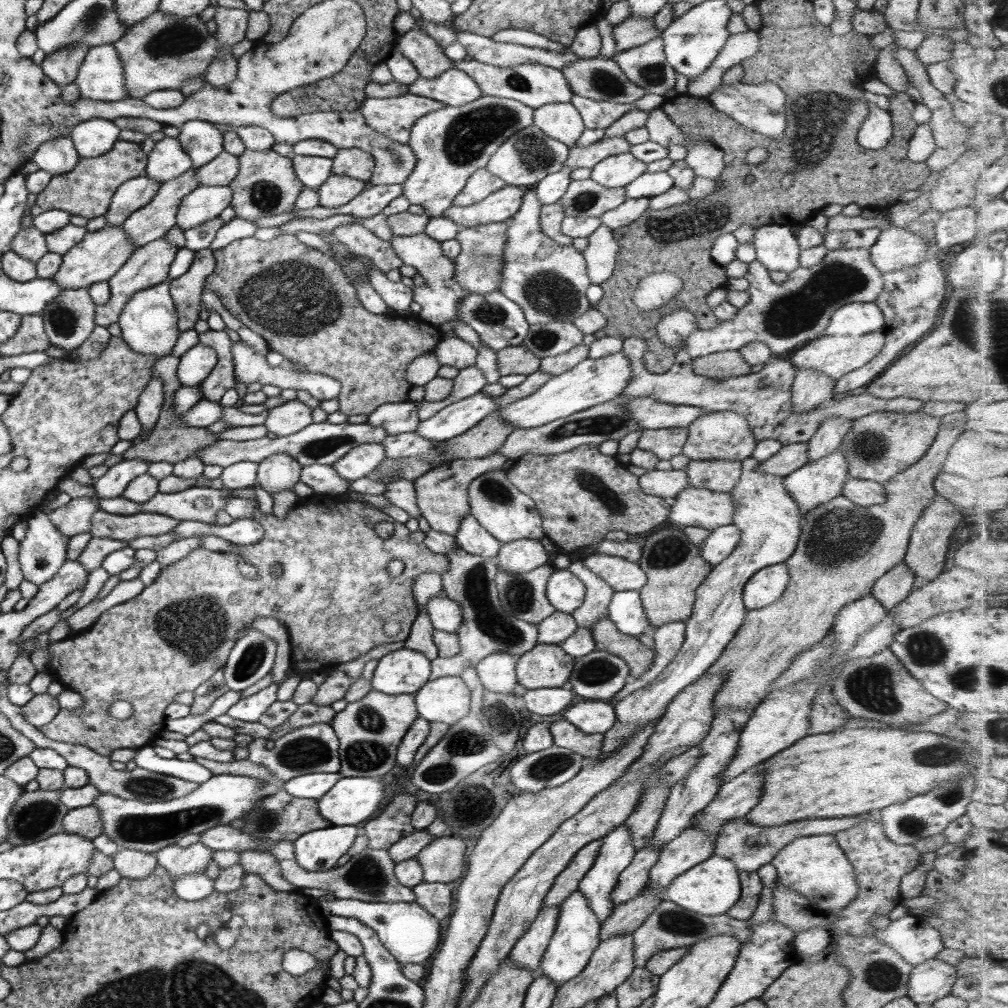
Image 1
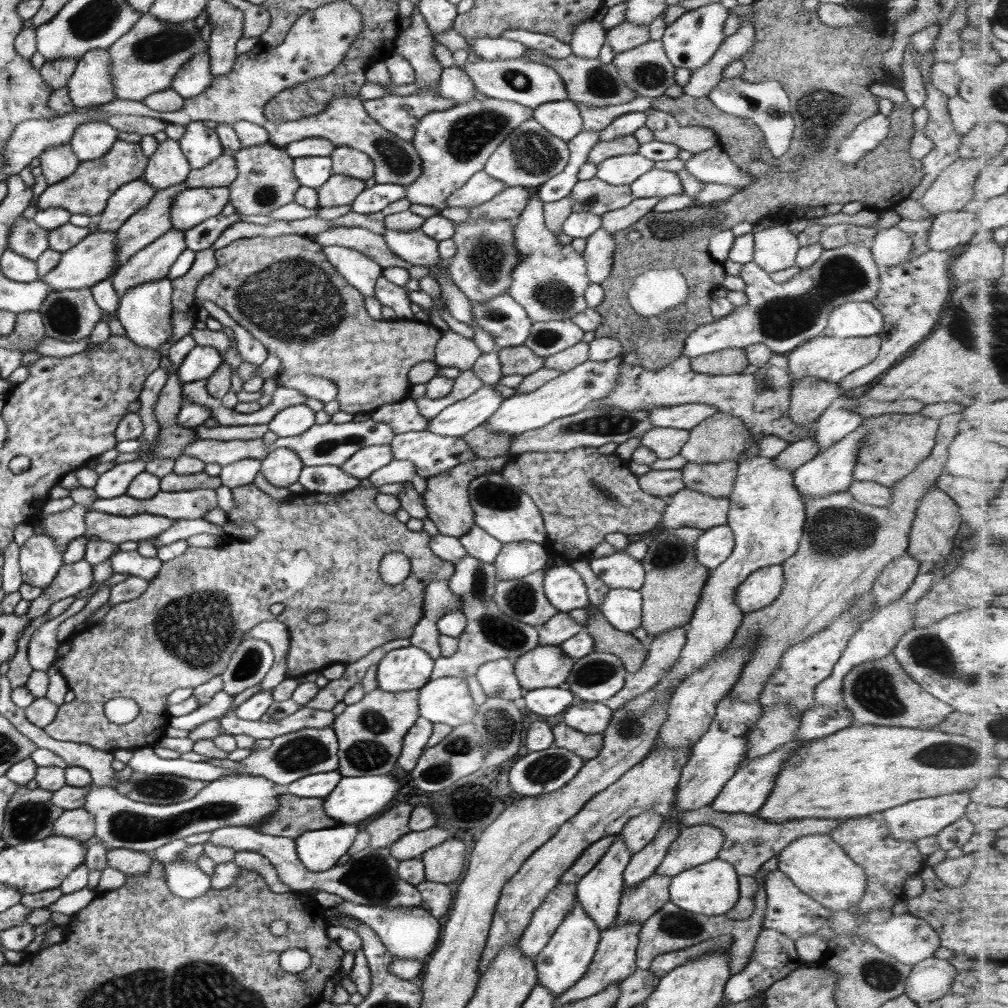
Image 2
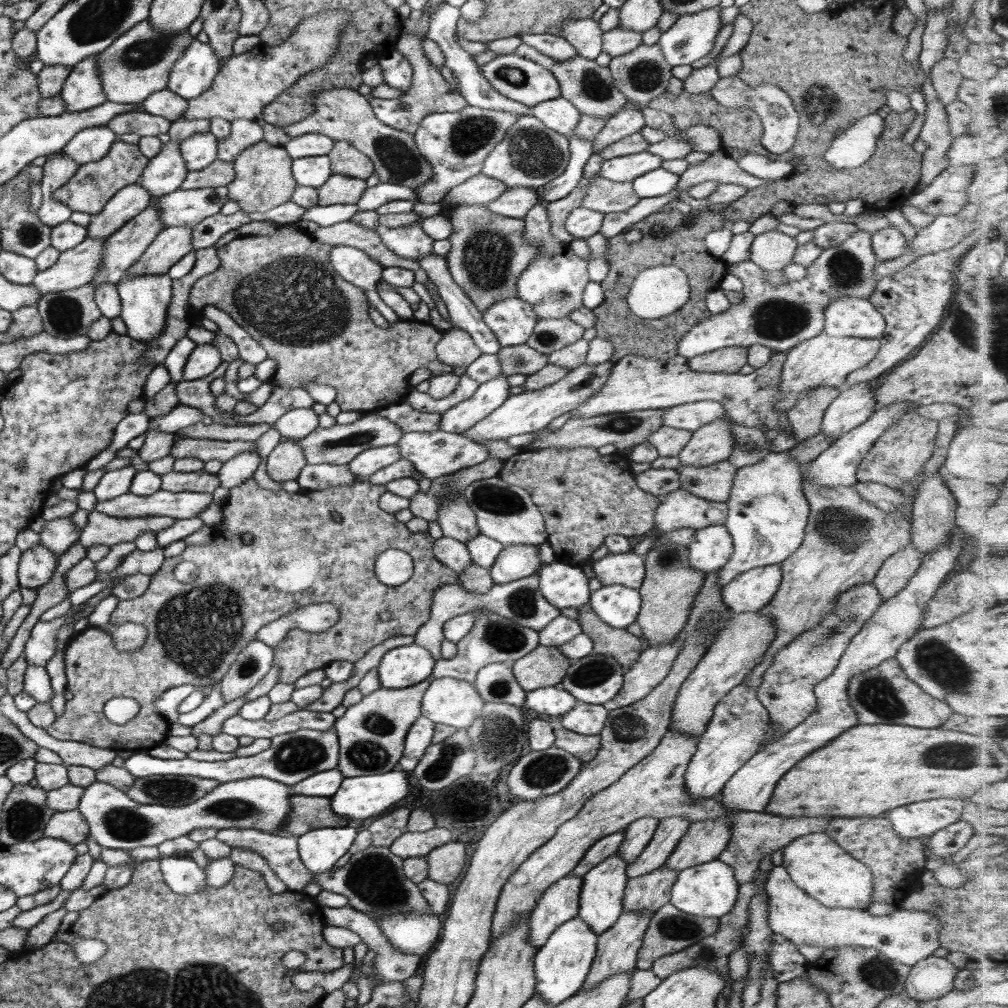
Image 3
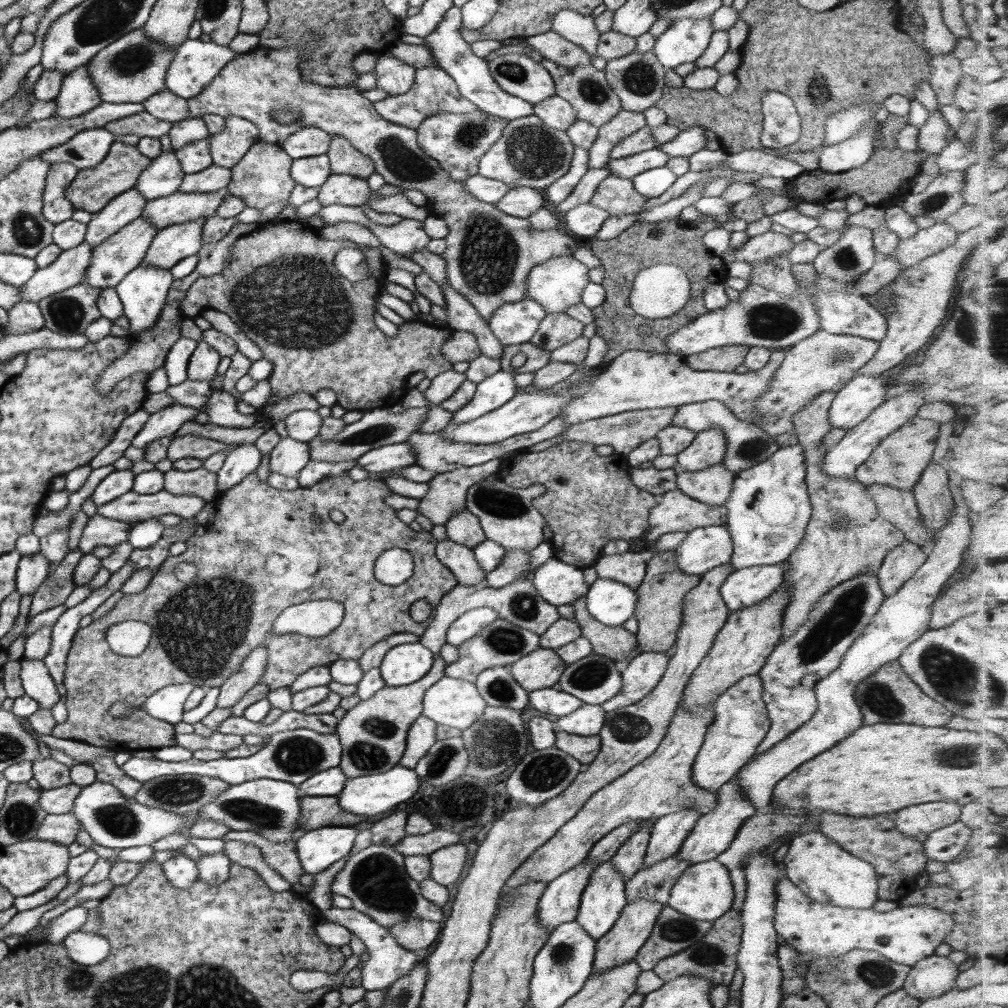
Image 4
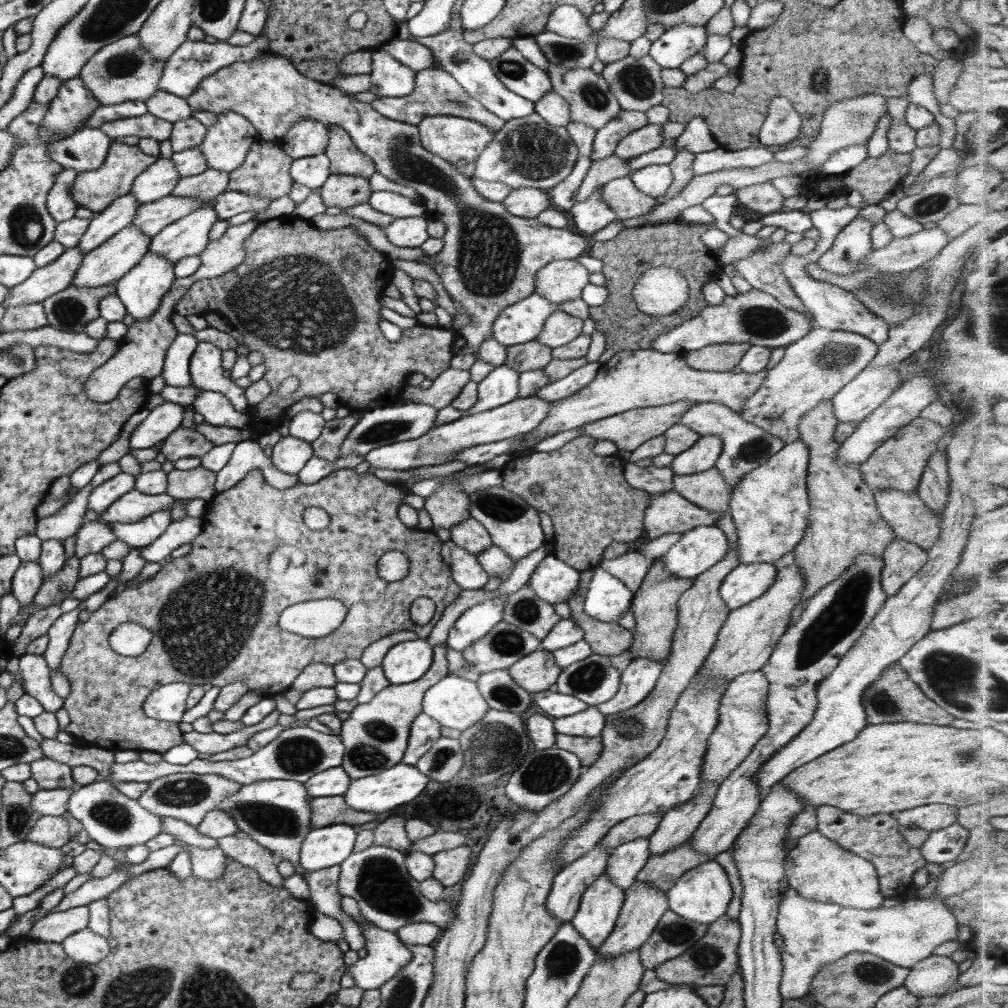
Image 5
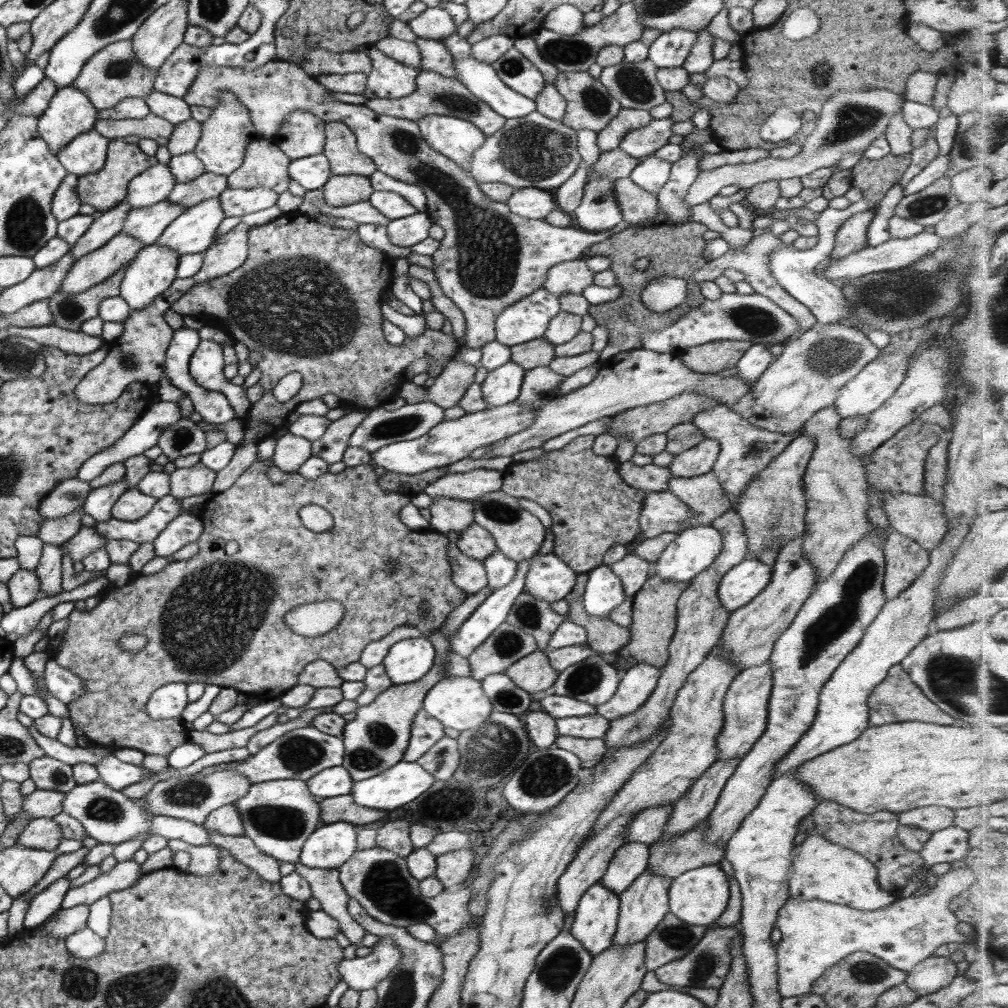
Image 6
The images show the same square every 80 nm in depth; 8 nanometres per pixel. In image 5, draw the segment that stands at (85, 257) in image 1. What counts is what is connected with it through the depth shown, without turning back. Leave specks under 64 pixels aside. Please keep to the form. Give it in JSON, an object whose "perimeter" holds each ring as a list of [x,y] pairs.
{"perimeter":[[[80,248],[64,249],[64,253],[54,262],[36,271],[21,284],[8,290],[8,297],[2,306],[5,309],[29,305],[47,300],[50,296],[70,287],[76,271],[82,265],[85,254]]]}

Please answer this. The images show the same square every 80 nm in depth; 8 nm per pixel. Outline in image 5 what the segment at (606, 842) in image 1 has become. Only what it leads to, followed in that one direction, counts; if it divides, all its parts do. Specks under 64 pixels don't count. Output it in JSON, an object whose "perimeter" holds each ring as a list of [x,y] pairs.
{"perimeter":[[[605,873],[583,892],[579,909],[570,923],[594,950],[598,950],[613,931],[624,899],[625,890],[611,883]]]}

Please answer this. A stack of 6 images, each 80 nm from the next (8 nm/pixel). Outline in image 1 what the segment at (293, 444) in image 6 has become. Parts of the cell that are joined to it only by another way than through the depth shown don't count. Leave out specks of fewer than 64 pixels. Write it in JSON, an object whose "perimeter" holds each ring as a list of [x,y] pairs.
{"perimeter":[[[273,454],[265,458],[257,468],[257,485],[271,495],[282,490],[292,490],[300,481],[303,466],[289,454]]]}

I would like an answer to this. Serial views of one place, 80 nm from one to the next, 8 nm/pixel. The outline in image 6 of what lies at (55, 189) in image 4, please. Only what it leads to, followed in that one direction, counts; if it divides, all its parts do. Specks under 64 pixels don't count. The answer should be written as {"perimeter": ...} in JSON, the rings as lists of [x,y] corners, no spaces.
{"perimeter":[[[66,174],[54,193],[51,202],[51,213],[58,222],[68,220],[78,214],[81,205],[76,192],[78,177],[75,174]]]}

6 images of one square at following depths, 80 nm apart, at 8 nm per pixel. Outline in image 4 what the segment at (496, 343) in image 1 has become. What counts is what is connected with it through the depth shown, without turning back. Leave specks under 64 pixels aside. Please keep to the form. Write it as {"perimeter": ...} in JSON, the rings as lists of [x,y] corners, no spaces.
{"perimeter":[[[524,298],[500,306],[487,324],[504,347],[528,342],[548,313],[539,302]]]}

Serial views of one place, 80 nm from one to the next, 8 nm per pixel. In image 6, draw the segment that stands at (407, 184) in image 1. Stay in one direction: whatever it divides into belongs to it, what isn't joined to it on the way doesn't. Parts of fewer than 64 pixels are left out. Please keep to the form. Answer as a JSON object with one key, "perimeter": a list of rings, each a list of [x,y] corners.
{"perimeter":[[[430,114],[417,121],[422,138],[430,148],[447,156],[469,171],[473,152],[486,140],[486,135],[472,121]]]}

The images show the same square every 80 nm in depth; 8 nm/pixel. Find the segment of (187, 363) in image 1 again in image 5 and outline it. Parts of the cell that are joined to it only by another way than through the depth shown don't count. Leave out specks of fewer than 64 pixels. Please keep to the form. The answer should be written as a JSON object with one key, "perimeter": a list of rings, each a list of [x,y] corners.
{"perimeter":[[[198,342],[189,362],[189,373],[191,374],[194,390],[220,392],[220,394],[224,394],[228,398],[238,412],[248,413],[248,408],[251,406],[246,401],[245,390],[240,389],[236,382],[232,382],[230,378],[224,376],[224,366],[222,364],[223,355],[218,347],[210,342]]]}

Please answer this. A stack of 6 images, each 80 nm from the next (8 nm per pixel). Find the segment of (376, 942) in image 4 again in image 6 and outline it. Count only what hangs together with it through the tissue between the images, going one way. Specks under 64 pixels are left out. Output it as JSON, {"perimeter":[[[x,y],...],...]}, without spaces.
{"perimeter":[[[382,937],[372,946],[372,951],[368,955],[360,958],[357,957],[354,961],[344,961],[338,965],[338,970],[342,980],[344,980],[350,988],[360,993],[361,990],[376,988],[376,985],[380,981],[392,974],[403,957],[403,952],[398,948],[398,945],[392,938]]]}

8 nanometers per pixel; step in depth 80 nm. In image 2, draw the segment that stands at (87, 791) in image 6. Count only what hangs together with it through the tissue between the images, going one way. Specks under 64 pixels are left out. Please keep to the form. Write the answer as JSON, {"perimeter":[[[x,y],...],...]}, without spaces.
{"perimeter":[[[226,776],[211,780],[208,786],[202,788],[192,800],[178,802],[178,804],[145,804],[135,802],[120,794],[112,787],[98,787],[91,785],[90,793],[86,797],[84,810],[90,813],[95,820],[95,835],[101,840],[101,844],[110,845],[111,848],[129,848],[143,853],[150,853],[163,844],[172,842],[172,839],[185,839],[186,836],[200,832],[211,832],[217,828],[227,826],[245,826],[254,828],[264,819],[271,818],[271,814],[278,810],[280,796],[275,792],[276,784],[262,776]]]}

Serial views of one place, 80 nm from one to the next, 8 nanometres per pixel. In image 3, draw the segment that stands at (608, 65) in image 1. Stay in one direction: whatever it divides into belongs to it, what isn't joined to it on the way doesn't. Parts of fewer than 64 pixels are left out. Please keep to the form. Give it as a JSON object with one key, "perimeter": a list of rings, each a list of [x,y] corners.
{"perimeter":[[[523,42],[513,54],[524,59],[533,60],[552,72],[559,82],[561,97],[569,100],[582,115],[586,114],[606,120],[609,116],[616,114],[620,109],[624,108],[628,103],[624,94],[618,90],[610,69],[596,64],[595,60],[576,56],[576,58],[560,62],[544,56],[542,52],[536,51],[532,46],[528,46],[528,44]]]}

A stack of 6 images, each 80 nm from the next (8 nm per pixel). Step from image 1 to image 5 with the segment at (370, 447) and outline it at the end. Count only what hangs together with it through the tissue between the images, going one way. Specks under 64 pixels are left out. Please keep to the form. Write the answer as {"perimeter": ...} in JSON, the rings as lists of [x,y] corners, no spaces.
{"perimeter":[[[537,396],[526,398],[516,397],[514,400],[484,412],[464,415],[462,418],[432,427],[426,434],[414,440],[404,440],[394,444],[386,444],[373,448],[364,455],[372,470],[390,468],[392,470],[410,470],[419,466],[434,466],[453,460],[458,451],[469,446],[498,442],[518,435],[532,432],[548,414],[551,402]]]}

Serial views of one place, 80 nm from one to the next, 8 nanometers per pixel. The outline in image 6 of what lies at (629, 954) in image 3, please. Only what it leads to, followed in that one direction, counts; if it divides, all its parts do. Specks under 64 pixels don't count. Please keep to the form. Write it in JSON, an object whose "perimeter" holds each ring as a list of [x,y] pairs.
{"perimeter":[[[646,870],[619,894],[619,919],[615,935],[612,937],[613,945],[634,944],[647,938],[669,911],[669,886],[672,881],[668,877],[654,875]]]}

